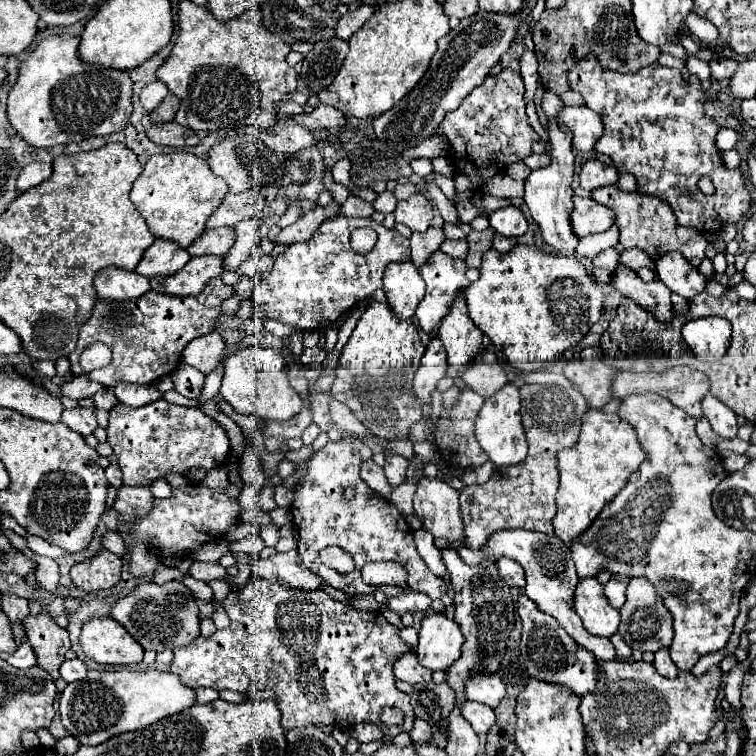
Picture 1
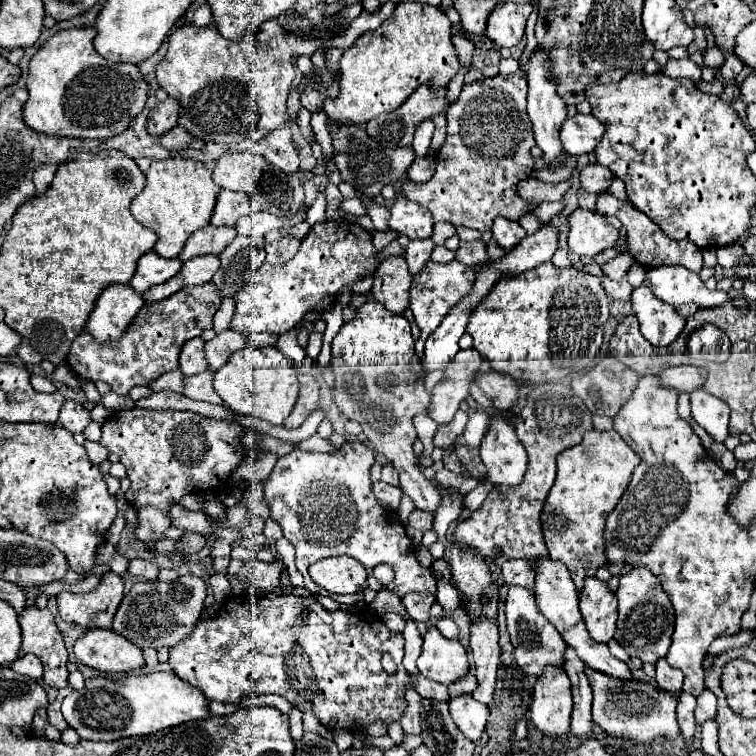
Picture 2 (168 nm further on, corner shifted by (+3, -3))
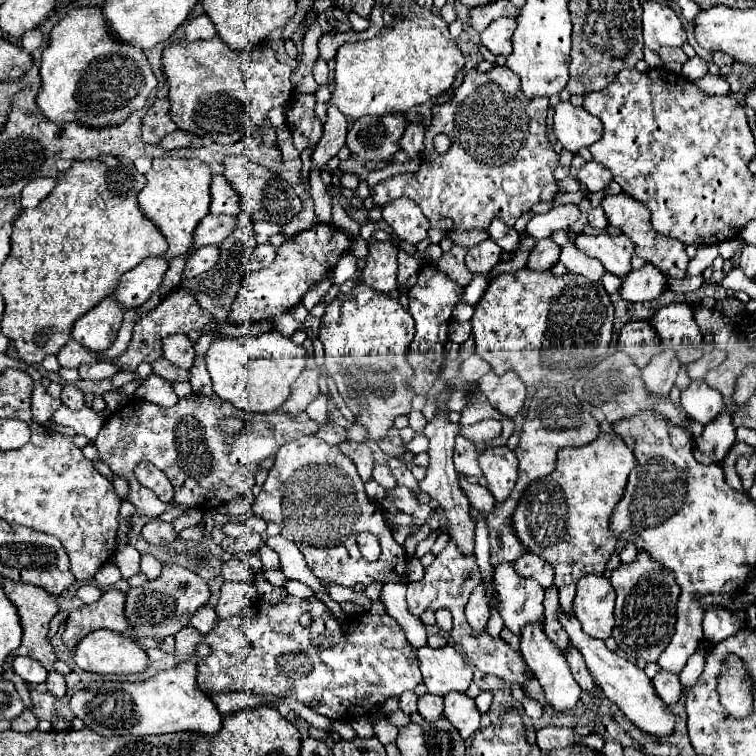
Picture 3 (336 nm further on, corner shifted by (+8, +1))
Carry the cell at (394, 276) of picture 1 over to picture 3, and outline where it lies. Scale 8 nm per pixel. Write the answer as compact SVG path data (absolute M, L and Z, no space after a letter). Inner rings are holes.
M373 242L365 258L363 282L377 292L393 292L397 286L397 248L391 242Z

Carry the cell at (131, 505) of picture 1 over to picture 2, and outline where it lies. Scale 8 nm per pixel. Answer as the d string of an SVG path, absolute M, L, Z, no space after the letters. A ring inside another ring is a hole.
M154 506L138 508L138 526L136 536L142 542L156 542L162 538L162 532L170 526L170 520L162 510L154 510Z

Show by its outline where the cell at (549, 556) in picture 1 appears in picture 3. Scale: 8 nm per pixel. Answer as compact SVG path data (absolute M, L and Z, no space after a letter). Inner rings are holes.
M559 610L559 622L563 626L563 630L569 634L569 640L573 642L573 646L583 654L585 662L587 662L587 668L593 676L593 680L601 686L603 694L619 706L619 710L633 722L635 728L639 728L641 732L647 732L655 738L663 738L663 736L669 736L675 728L675 714L669 710L667 704L661 702L661 698L657 698L657 692L651 684L651 680L647 678L647 674L637 668L635 664L631 664L629 660L617 656L615 652L611 652L603 640L595 640L595 638L589 638L583 630L581 630L581 624L575 616L569 616L569 614L563 614Z

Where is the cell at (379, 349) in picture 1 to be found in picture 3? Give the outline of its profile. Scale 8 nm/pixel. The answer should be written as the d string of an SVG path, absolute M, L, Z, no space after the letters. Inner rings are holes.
M359 284L353 290L339 292L329 306L325 308L325 316L321 318L319 340L325 350L325 368L333 378L341 398L347 408L357 416L357 422L369 430L373 440L379 440L393 428L395 416L411 412L413 390L407 386L407 378L411 376L411 366L407 362L407 350L415 336L415 322L411 314L401 306L399 298L393 294L375 294L371 286Z

